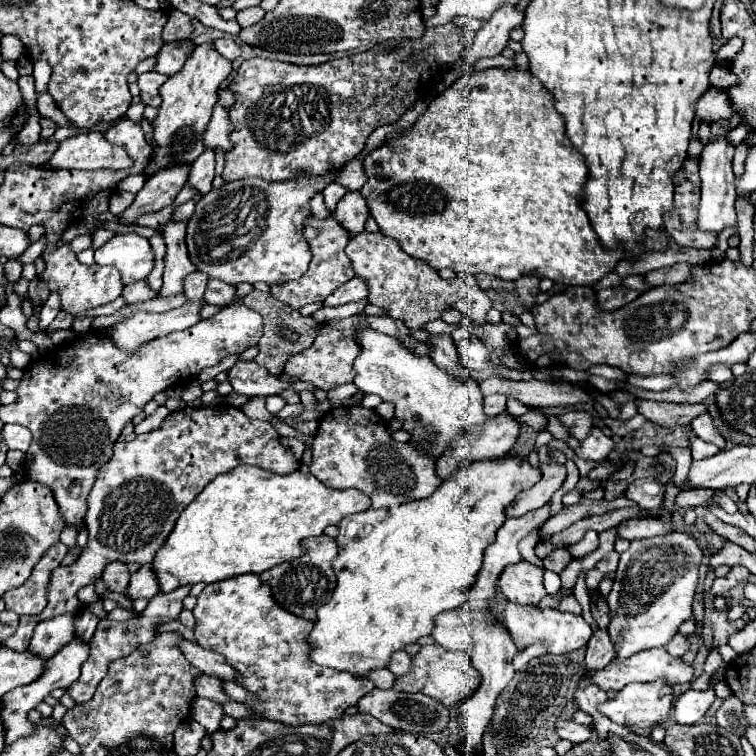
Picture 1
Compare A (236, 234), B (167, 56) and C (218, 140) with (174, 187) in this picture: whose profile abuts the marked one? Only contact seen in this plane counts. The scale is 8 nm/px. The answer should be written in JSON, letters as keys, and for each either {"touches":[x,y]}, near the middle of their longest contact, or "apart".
{"A":"apart","B":"apart","C":"apart"}

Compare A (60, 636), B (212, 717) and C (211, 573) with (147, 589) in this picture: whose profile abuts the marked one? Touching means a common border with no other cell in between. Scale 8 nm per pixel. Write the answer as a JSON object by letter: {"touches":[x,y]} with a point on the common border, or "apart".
{"A":"apart","B":"apart","C":{"touches":[156,576]}}

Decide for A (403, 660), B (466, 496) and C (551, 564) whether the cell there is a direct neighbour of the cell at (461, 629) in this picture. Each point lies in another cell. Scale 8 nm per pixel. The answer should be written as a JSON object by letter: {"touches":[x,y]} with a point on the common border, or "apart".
{"A":"apart","B":{"touches":[438,614]},"C":"apart"}

